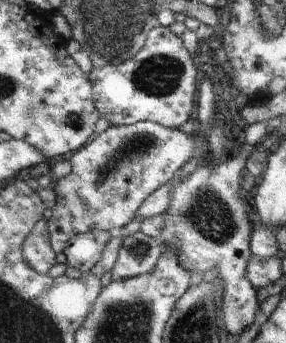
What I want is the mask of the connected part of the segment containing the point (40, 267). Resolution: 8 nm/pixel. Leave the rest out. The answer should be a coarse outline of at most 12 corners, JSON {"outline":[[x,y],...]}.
{"outline":[[42,219],[23,244],[24,260],[42,274],[57,265]]}

